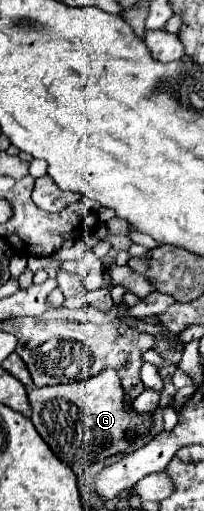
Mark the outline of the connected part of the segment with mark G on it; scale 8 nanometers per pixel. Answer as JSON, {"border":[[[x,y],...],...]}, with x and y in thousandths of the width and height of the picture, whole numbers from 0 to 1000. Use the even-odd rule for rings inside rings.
{"border":[[[510,722],[490,734],[382,750],[157,757],[137,769],[176,843],[245,871],[265,890],[343,914],[382,906],[480,906],[569,886],[618,886],[676,859],[735,847],[755,812],[618,800],[608,777],[588,738],[549,722]],[[627,843],[657,843],[667,855],[627,859]]]}

